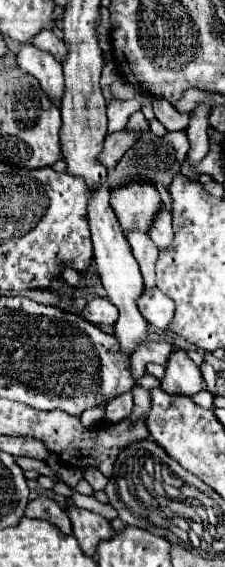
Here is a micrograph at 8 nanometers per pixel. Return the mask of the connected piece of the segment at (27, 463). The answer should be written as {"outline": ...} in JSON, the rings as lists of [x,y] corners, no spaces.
{"outline":[[[16,456],[16,464],[18,464],[22,470],[38,470],[40,474],[46,474],[46,476],[50,476],[50,478],[56,478],[56,474],[54,474],[42,460],[32,460],[32,458]]]}

